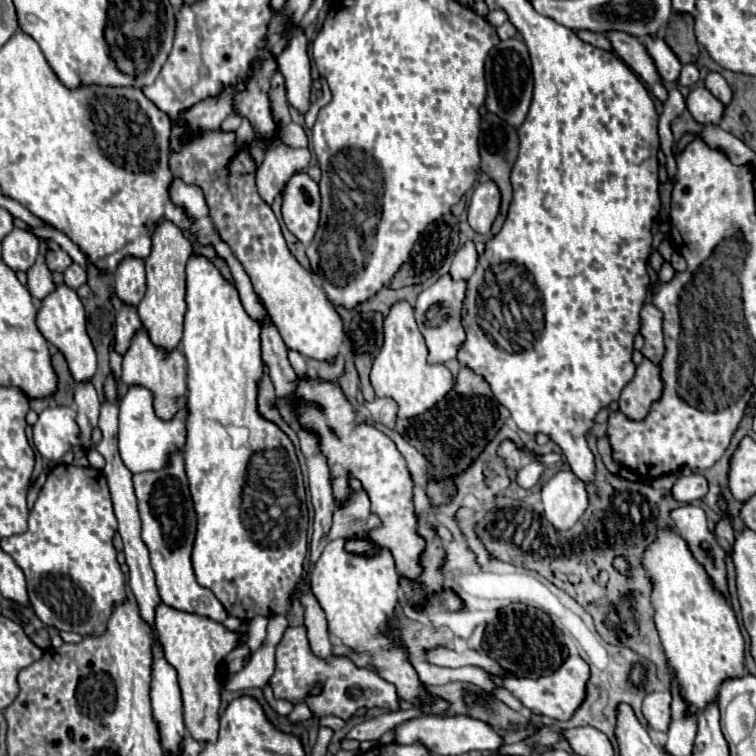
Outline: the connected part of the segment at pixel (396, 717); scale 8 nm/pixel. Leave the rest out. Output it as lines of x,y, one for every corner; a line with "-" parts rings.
412,708
410,710
398,710
398,712
388,712
388,714
380,714
372,720
366,720
362,724
356,724
346,738
354,738
358,742
366,742
366,740
378,740
384,732
392,730
394,726
398,726
400,722
406,722
410,718
416,718
416,716
422,716
420,710

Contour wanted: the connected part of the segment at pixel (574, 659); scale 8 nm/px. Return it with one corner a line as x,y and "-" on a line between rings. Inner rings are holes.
568,656
568,660
550,676
528,680
528,678
508,678
504,676
504,688
510,690
526,708
538,710
540,714
552,719
569,720
580,704
586,700
586,684
590,678
590,668
580,656

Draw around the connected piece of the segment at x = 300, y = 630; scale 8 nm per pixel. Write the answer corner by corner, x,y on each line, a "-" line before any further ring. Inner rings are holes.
288,626
282,640
276,646
276,670
272,678
268,680
270,688
274,690
274,698
288,700
294,706
306,704
314,718
322,716
338,716
342,720
348,720
358,708
388,708
398,710
398,696
396,688
382,680
374,670
356,666
348,656
330,656
330,658
318,658
312,654
308,644
308,632
306,626
-
316,686
322,686
318,694
312,690

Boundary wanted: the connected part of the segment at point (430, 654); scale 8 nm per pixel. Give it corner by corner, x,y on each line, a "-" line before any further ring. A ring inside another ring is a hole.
436,646
436,648
432,648
432,650
426,652
424,660
430,662
430,664
450,666
450,668
474,664
474,666
480,666
480,668
484,668
484,670
488,670
488,672
494,672
494,674
500,674
500,676
502,676
502,670
500,670
500,666
498,666
494,660
490,660
488,656
478,654
478,652
474,652
474,650
466,650
466,652
460,654
460,652
452,650
452,648

